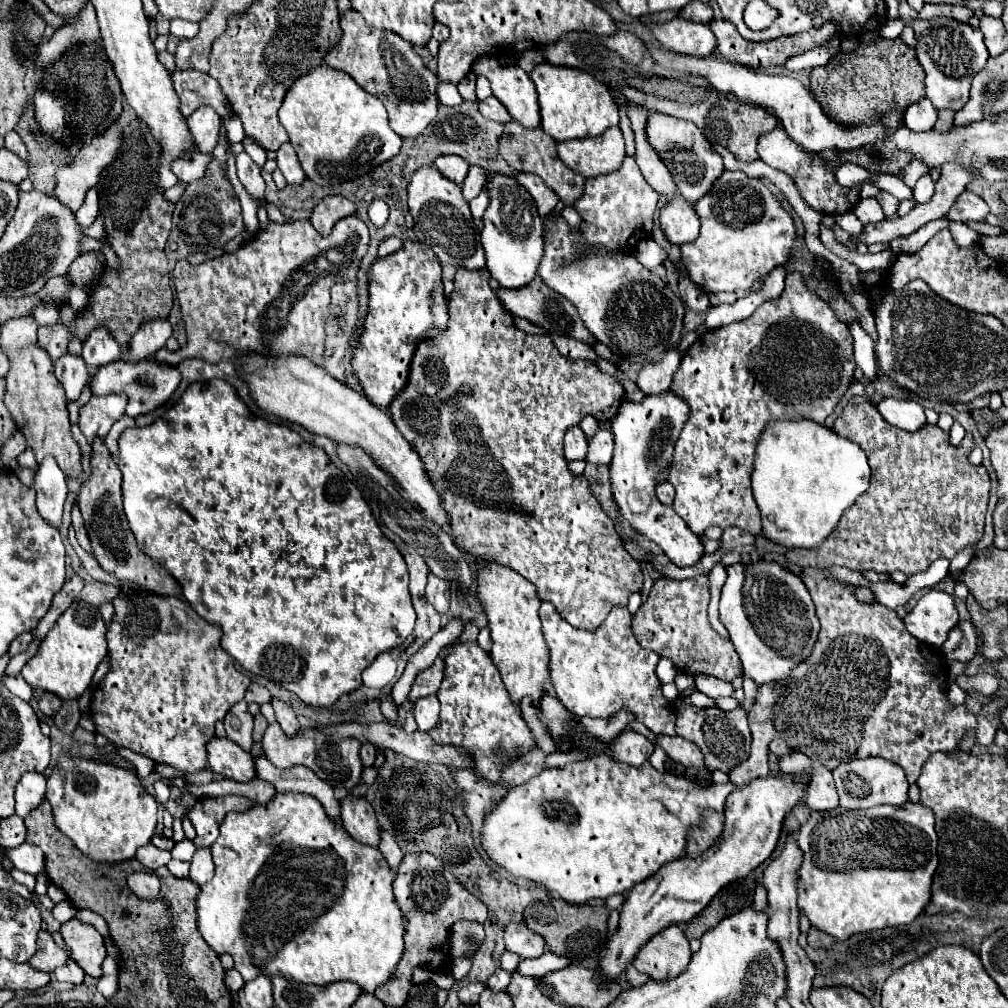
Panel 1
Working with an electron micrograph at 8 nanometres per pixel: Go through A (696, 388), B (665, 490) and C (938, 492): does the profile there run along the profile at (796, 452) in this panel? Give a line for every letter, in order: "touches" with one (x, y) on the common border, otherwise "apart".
A: touches (754, 454)
B: apart
C: touches (856, 498)

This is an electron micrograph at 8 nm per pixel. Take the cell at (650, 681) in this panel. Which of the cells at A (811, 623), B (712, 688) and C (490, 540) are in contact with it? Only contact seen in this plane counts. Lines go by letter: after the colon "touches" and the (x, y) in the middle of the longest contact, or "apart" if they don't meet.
A: apart
B: apart
C: touches (579, 627)

